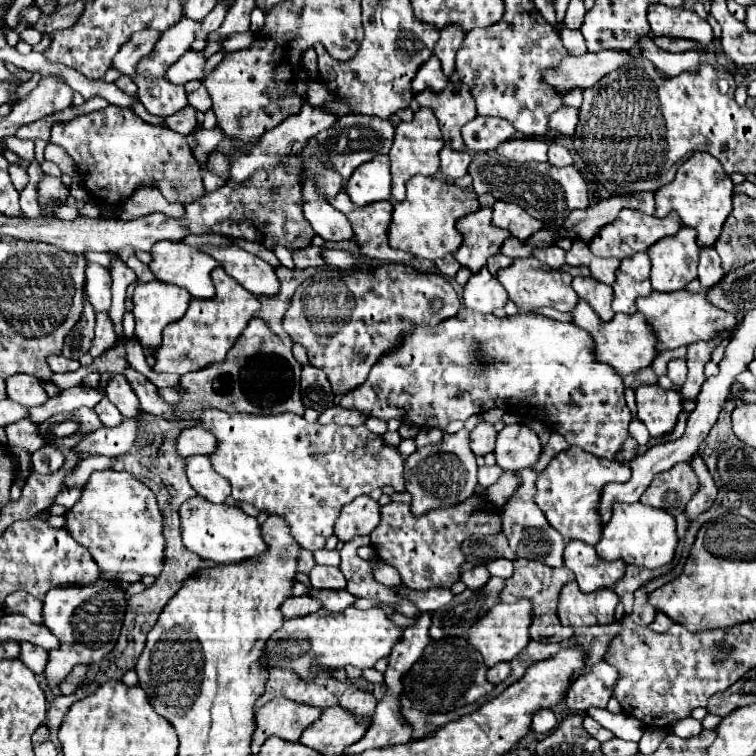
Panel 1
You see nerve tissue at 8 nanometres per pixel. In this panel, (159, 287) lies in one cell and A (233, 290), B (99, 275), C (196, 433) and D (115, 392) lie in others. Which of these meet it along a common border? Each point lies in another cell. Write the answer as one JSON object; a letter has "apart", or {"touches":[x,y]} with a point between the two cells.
{"A":{"touches":[174,322]},"B":"apart","C":"apart","D":"apart"}

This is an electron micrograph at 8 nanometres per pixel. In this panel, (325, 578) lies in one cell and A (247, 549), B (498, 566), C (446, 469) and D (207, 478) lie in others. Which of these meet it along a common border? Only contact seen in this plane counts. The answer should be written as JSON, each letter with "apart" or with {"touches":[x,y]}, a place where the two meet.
{"A":"apart","B":"apart","C":"apart","D":"apart"}

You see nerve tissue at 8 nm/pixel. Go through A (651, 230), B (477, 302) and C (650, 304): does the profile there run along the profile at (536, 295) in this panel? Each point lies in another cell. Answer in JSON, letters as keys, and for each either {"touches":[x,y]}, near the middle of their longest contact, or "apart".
{"A":"apart","B":{"touches":[503,287]},"C":"apart"}

